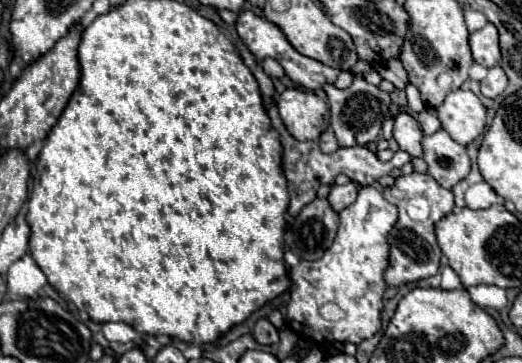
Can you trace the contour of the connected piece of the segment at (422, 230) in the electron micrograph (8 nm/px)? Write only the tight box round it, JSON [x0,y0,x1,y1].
[383,174,453,288]

